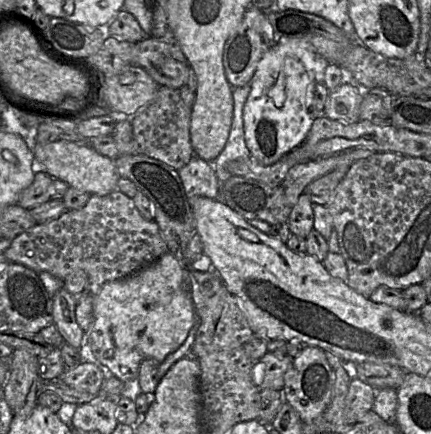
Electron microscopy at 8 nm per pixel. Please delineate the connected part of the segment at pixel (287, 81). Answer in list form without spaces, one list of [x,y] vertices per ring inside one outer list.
[[[279,39],[257,65],[244,105],[243,121],[246,145],[251,155],[263,164],[273,164],[303,144],[315,118],[324,116],[315,113],[314,108],[317,55],[305,40]]]

